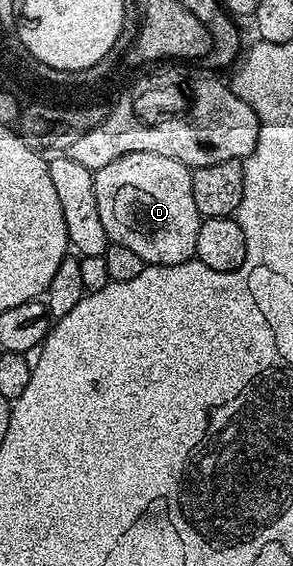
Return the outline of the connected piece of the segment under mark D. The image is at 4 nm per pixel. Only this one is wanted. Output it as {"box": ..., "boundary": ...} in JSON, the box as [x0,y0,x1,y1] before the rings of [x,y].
{"box":[94,152,203,266],"boundary":[[[132,152],[94,171],[94,183],[100,224],[104,224],[104,232],[111,242],[124,244],[124,248],[136,252],[136,256],[140,256],[147,266],[171,266],[189,262],[195,257],[196,236],[203,217],[192,197],[191,167],[180,164],[180,160],[172,160],[172,156],[156,156],[156,152]]]}

